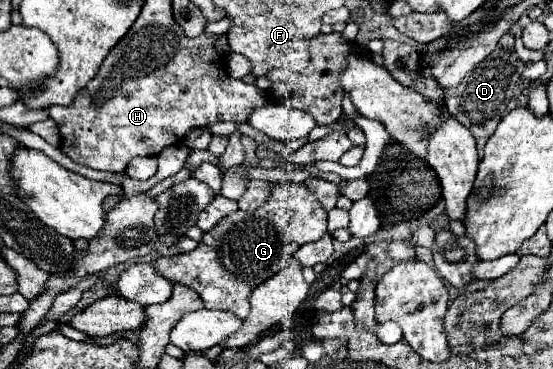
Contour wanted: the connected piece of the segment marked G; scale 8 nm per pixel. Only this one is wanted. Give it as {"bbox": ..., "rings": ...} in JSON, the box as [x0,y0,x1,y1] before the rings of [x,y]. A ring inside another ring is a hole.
{"bbox":[152,182,326,320],"rings":[[[276,182],[270,200],[254,212],[234,212],[222,218],[214,230],[204,234],[194,252],[158,258],[152,266],[168,276],[170,282],[182,282],[194,288],[206,308],[234,312],[240,320],[250,314],[250,292],[282,270],[290,256],[306,242],[316,242],[326,234],[326,210],[314,194],[302,184]],[[228,234],[228,242],[226,242]],[[228,252],[228,266],[226,266]]]}

